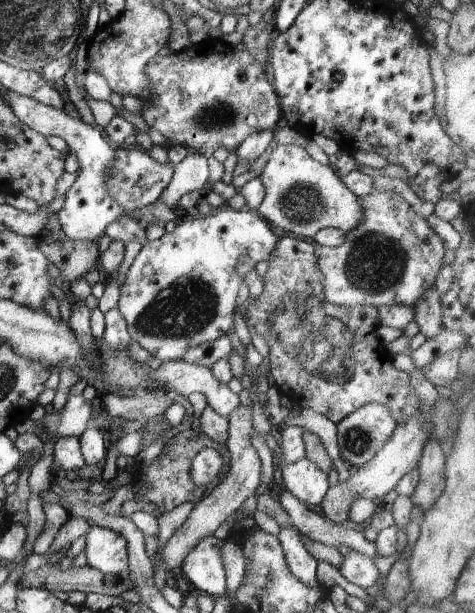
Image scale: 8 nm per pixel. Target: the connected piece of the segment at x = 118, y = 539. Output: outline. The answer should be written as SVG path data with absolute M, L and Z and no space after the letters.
M91 526L86 534L87 564L103 574L118 575L128 569L127 541L117 532Z

